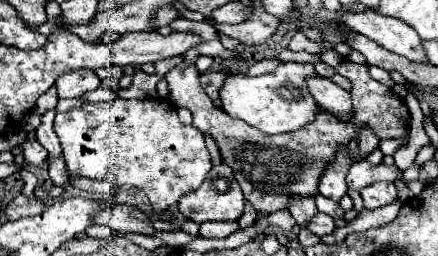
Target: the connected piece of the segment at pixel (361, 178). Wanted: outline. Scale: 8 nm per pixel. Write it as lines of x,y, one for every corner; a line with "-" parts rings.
363,159
363,161
357,161
355,165
349,167
347,185
349,185
349,189
361,191
363,187
367,187
375,181
381,181
381,179
395,181
397,177
401,177
401,171
395,165
393,167
385,167
383,163
381,165
371,165
367,159

